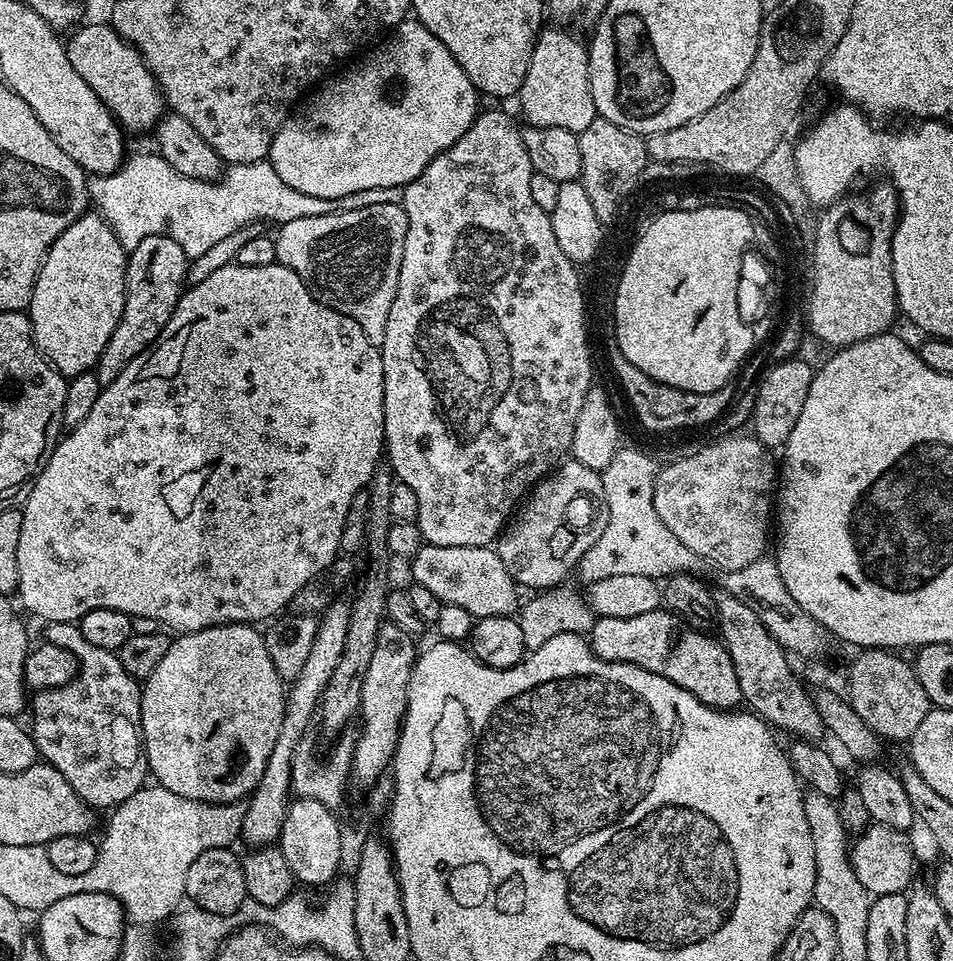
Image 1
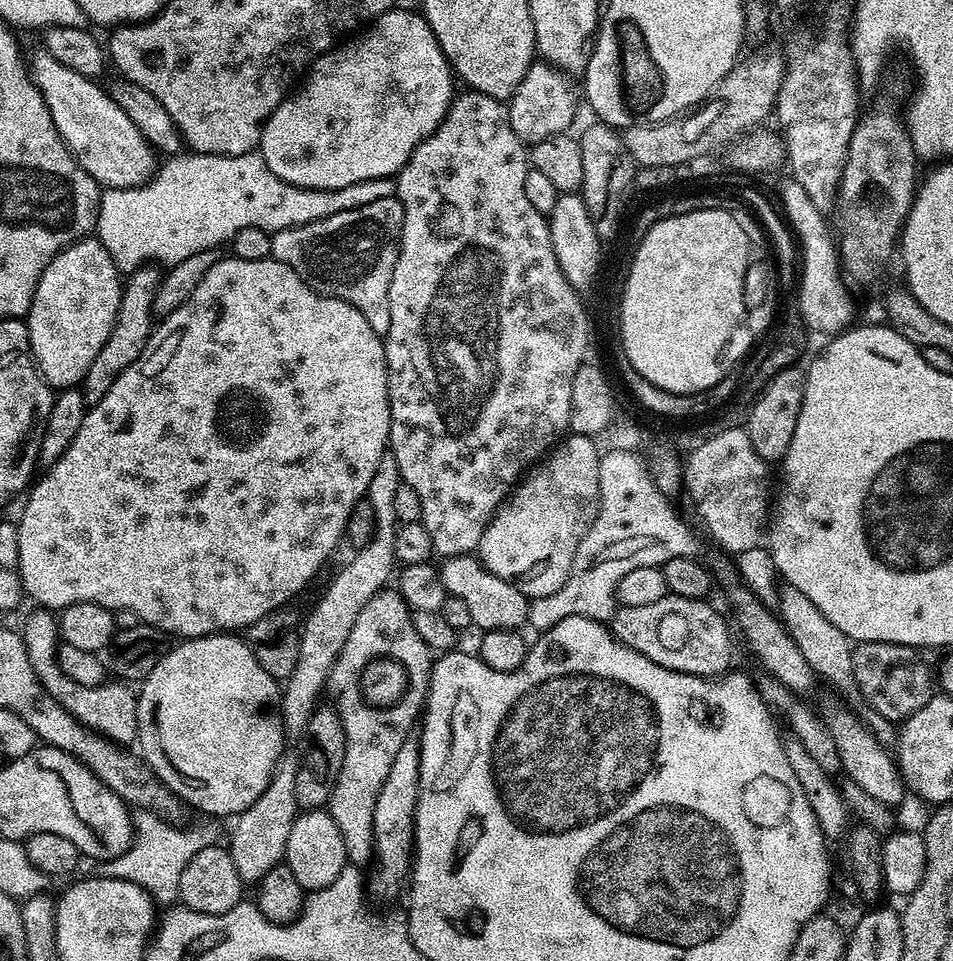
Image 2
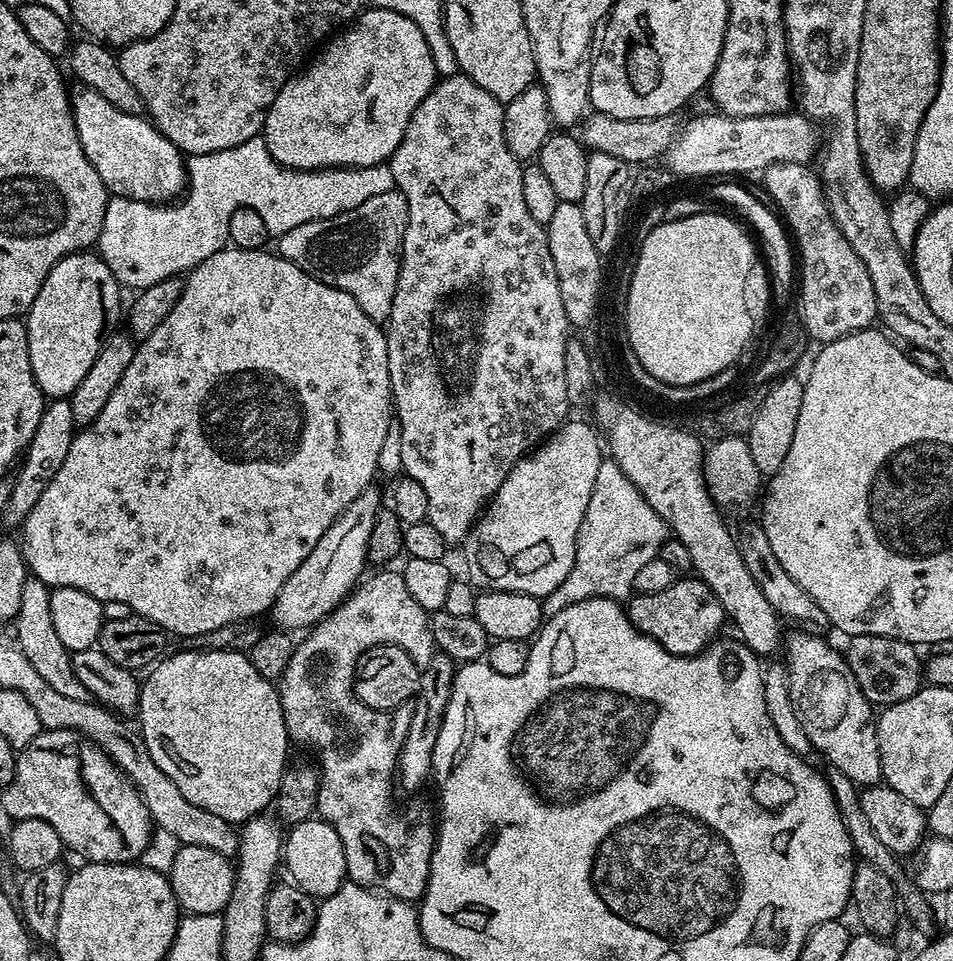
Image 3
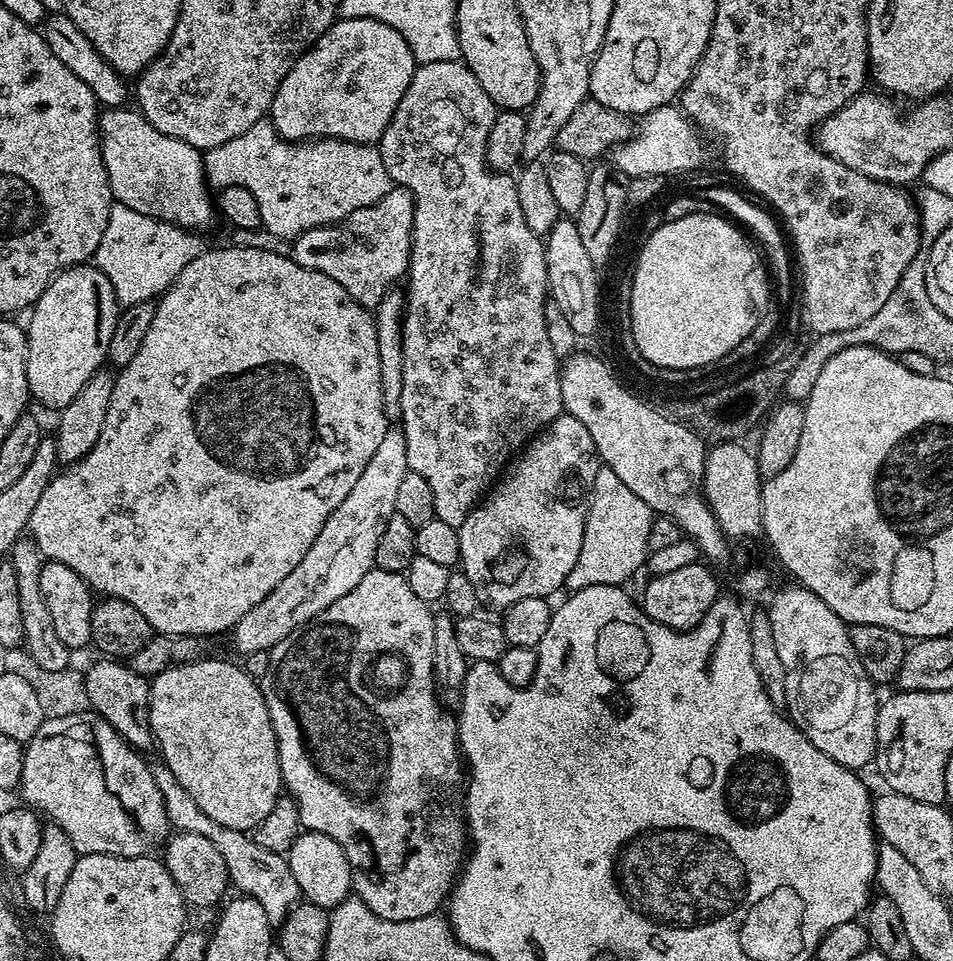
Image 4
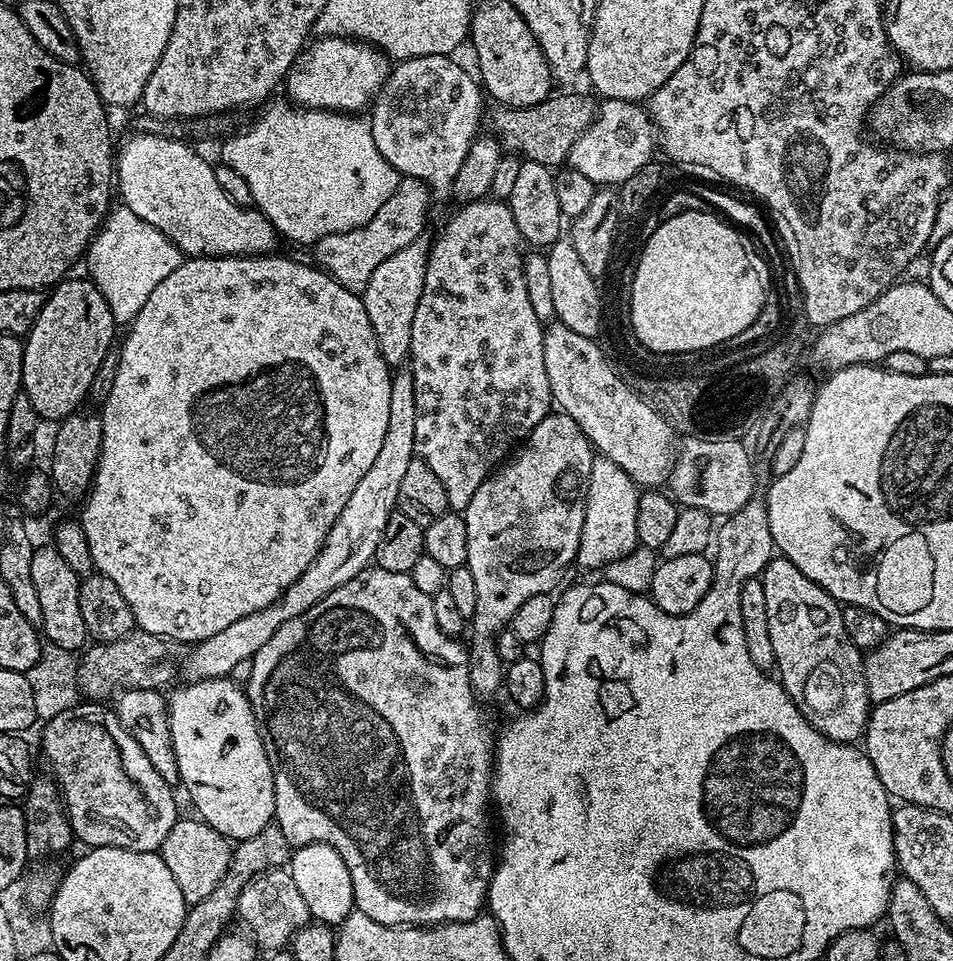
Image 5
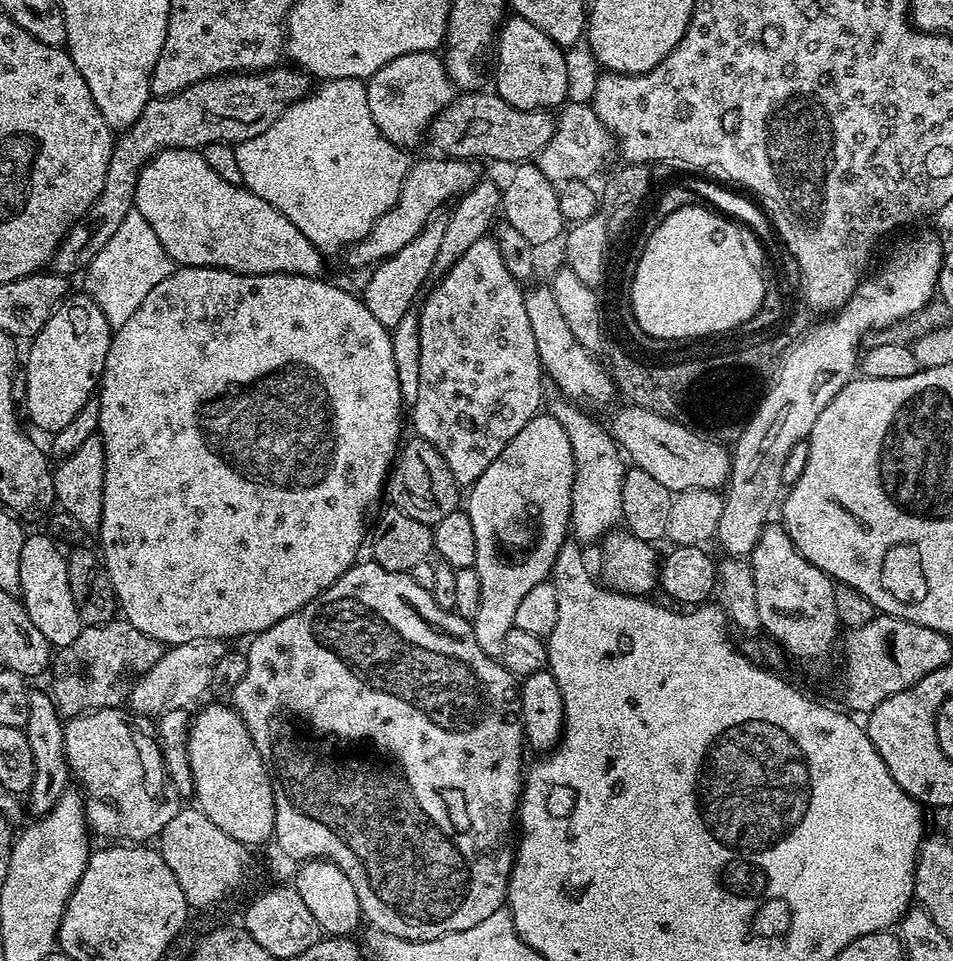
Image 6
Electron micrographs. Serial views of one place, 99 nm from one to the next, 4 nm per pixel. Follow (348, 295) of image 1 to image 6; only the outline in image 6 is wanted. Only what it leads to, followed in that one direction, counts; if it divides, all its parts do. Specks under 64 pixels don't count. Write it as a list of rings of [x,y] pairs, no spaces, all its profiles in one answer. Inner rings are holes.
[[[435,158],[436,160],[420,160],[411,165],[402,182],[402,190],[398,194],[398,202],[374,222],[368,234],[347,249],[348,264],[352,268],[376,266],[381,261],[402,250],[415,235],[419,234],[427,220],[441,211],[447,200],[455,201],[464,195],[482,179],[481,165],[470,160],[453,160],[451,158]]]

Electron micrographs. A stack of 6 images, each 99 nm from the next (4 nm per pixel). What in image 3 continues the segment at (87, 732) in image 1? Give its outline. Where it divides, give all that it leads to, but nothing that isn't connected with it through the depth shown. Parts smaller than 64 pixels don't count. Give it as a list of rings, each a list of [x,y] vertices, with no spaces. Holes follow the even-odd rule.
[[[30,576],[23,586],[22,604],[19,606],[19,614],[14,621],[16,627],[15,643],[20,652],[30,662],[39,675],[58,694],[65,695],[66,698],[78,698],[79,700],[89,699],[88,691],[74,674],[71,653],[59,641],[58,634],[55,633],[54,622],[51,621],[49,594],[51,589],[48,585],[36,577]]]

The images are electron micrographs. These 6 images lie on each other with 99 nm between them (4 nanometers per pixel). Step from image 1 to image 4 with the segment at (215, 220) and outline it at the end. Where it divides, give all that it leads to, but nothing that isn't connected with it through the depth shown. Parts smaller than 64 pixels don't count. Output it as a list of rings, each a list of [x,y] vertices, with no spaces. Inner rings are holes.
[[[268,118],[254,122],[246,134],[238,134],[238,138],[222,142],[222,146],[207,149],[203,157],[207,183],[217,189],[246,186],[246,190],[250,190],[250,194],[254,194],[258,201],[258,210],[262,210],[263,231],[287,242],[295,241],[306,230],[336,224],[354,214],[354,210],[374,206],[374,202],[381,200],[394,186],[386,170],[386,162],[382,162],[379,147],[331,138],[317,138],[307,142],[284,140],[276,133],[275,126]],[[113,203],[94,264],[110,278],[110,286],[114,286],[114,294],[121,305],[155,301],[164,295],[174,278],[182,274],[182,266],[190,266],[190,262],[205,251],[206,244],[202,241],[184,240],[184,236],[183,228],[138,214],[138,210],[130,210],[124,204]]]

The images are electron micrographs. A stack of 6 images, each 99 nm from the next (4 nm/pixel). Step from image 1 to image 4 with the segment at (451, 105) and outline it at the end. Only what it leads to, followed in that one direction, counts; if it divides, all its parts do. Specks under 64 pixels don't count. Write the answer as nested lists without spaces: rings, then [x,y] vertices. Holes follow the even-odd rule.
[[[337,18],[302,53],[298,62],[290,66],[290,74],[282,78],[270,109],[272,125],[282,139],[293,142],[331,138],[375,145],[382,138],[386,126],[390,126],[390,118],[394,118],[394,110],[398,102],[402,102],[402,94],[406,94],[417,67],[410,46],[406,46],[406,38],[402,38],[394,26],[386,26],[386,22],[378,22],[374,18]]]

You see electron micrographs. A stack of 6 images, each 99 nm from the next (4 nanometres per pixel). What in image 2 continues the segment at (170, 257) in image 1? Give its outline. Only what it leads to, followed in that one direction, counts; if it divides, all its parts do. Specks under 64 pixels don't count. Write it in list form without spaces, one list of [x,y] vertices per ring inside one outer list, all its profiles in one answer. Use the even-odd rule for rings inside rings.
[[[145,266],[131,273],[123,281],[114,330],[110,330],[110,338],[106,338],[102,350],[98,350],[94,362],[90,362],[90,370],[86,370],[84,375],[82,391],[89,405],[97,404],[99,400],[106,398],[106,390],[110,390],[110,386],[114,386],[116,379],[144,352],[154,327],[152,307],[161,275],[159,267]]]

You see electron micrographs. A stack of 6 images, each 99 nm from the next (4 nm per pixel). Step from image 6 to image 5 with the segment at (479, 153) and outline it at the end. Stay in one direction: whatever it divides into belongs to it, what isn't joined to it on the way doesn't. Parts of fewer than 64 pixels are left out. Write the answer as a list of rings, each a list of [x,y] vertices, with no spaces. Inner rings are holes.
[[[568,92],[565,96],[553,94],[541,104],[529,108],[496,106],[493,109],[491,131],[498,137],[505,153],[549,166],[560,166],[567,161],[574,142],[582,138],[582,134],[595,120],[598,104],[588,96]]]

